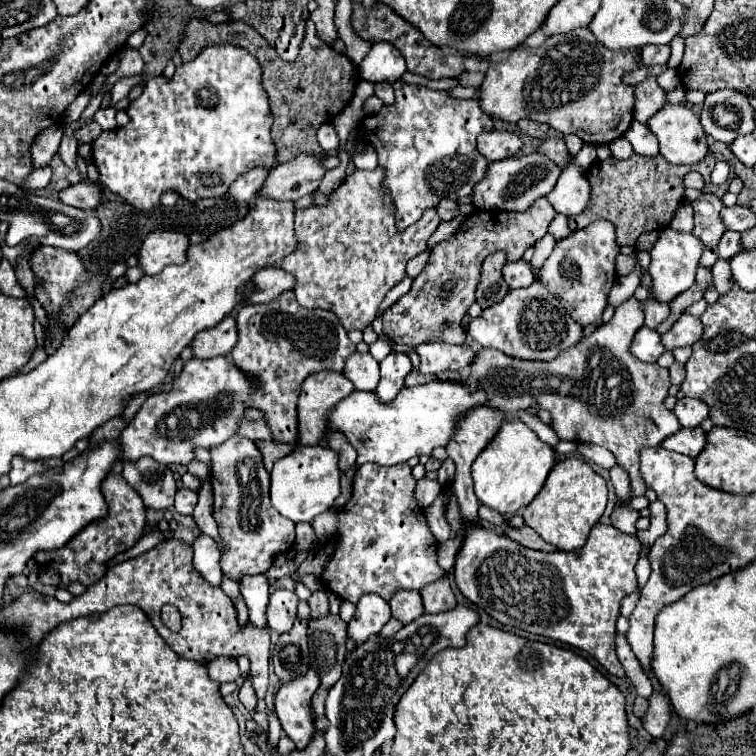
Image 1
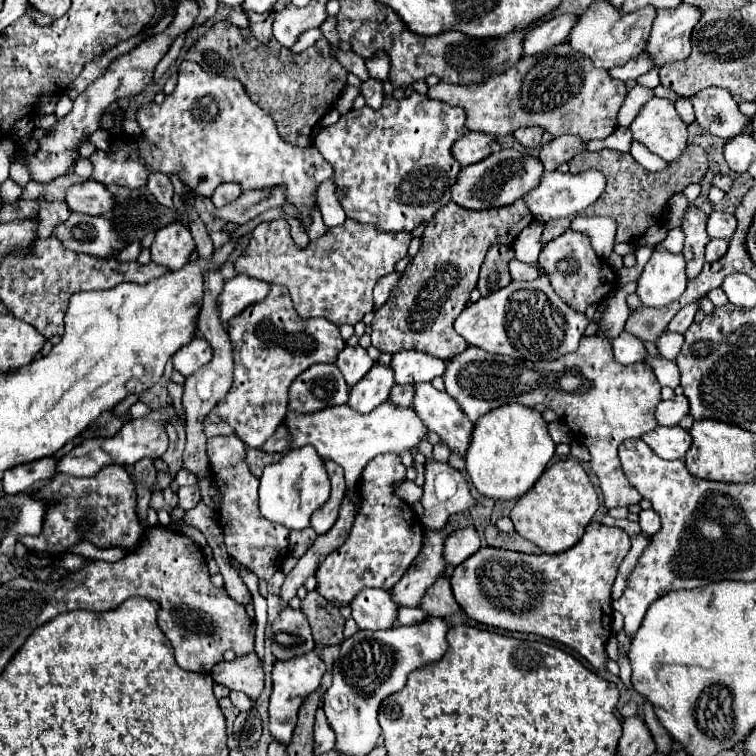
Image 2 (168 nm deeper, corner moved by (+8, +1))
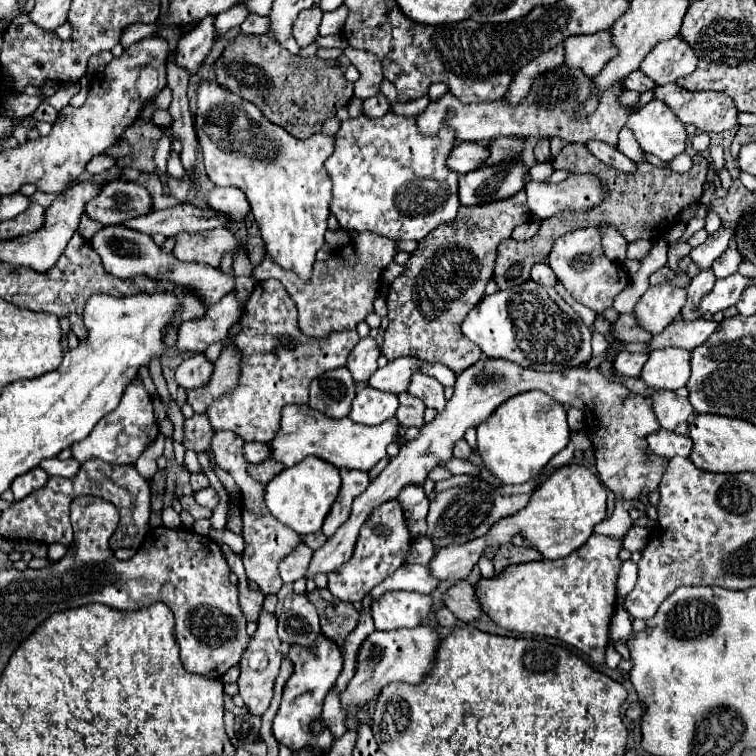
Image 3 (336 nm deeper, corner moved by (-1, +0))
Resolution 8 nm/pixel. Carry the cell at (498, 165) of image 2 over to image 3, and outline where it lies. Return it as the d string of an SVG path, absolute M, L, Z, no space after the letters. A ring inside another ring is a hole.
M503 163L481 167L459 177L461 205L483 205L507 199L525 187L527 167L523 163Z

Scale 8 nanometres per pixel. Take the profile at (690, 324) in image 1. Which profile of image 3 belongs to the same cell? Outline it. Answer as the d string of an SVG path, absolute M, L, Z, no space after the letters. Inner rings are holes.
M733 273L725 279L717 279L713 291L701 299L701 305L699 305L701 315L717 313L731 305L737 305L737 301L741 299L741 293L745 291L745 287L749 287L751 281L753 281L751 277L743 277L741 273Z

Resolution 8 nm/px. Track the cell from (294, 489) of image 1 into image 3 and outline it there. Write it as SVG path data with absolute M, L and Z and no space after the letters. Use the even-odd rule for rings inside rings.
M305 457L295 467L287 467L269 481L265 487L265 505L267 509L285 525L289 525L297 535L315 533L321 529L331 505L335 503L341 487L339 469L331 463L321 463L319 457Z

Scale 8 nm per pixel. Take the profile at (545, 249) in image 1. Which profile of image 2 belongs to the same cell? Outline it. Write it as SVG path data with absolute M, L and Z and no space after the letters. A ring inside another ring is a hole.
M540 270L540 276L532 282L510 282L506 288L482 296L476 304L468 304L462 314L456 318L454 328L456 332L470 344L478 346L490 354L506 354L518 360L554 360L578 348L578 342L588 326L588 318L580 312L574 312L568 304L564 304L558 294L552 290L546 274Z

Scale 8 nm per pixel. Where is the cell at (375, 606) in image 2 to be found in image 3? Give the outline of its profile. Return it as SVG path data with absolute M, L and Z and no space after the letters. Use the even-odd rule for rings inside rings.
M389 591L377 597L371 605L375 627L381 631L417 627L427 619L431 609L431 595L421 595L413 591Z

